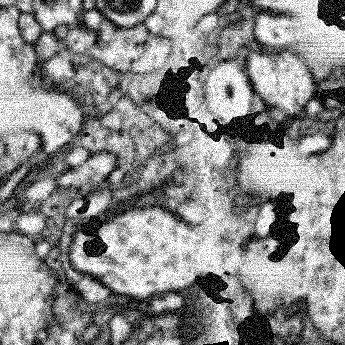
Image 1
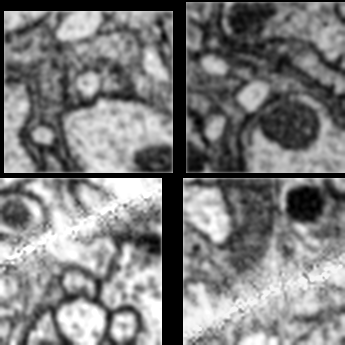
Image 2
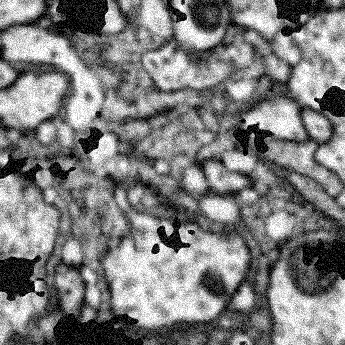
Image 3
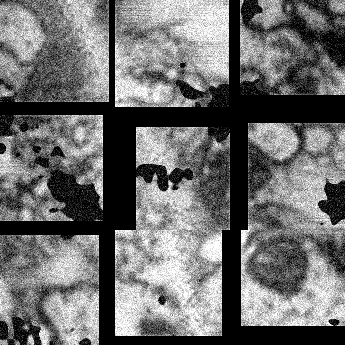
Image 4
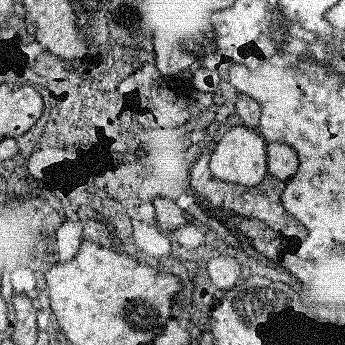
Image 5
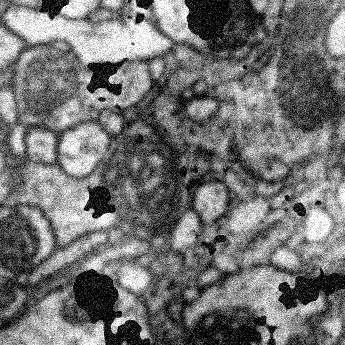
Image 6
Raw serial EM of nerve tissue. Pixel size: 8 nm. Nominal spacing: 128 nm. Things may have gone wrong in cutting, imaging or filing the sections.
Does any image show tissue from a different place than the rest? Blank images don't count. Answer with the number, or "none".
none

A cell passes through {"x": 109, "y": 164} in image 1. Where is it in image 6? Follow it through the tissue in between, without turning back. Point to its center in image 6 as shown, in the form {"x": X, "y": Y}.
{"x": 211, "y": 199}

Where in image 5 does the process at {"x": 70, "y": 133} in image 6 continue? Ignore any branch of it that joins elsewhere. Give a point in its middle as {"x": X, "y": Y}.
{"x": 241, "y": 155}

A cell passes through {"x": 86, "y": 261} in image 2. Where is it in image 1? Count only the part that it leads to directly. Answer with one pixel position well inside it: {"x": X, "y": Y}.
{"x": 29, "y": 29}

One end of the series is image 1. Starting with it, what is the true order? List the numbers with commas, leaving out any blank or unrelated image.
1, 3, 5, 2, 4, 6

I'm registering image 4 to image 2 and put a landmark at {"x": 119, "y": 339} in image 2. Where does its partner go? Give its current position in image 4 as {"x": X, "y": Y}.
{"x": 307, "y": 154}

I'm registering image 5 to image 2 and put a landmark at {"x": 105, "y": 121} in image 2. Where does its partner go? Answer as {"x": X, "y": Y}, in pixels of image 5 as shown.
{"x": 79, "y": 272}

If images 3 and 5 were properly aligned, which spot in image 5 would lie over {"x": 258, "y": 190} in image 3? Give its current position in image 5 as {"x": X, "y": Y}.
{"x": 212, "y": 233}

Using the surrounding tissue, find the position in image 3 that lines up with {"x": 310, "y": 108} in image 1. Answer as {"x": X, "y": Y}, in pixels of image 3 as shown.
{"x": 4, "y": 114}

